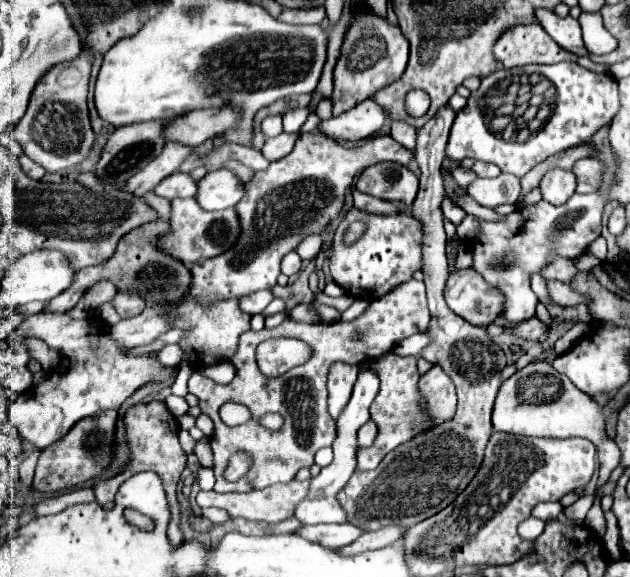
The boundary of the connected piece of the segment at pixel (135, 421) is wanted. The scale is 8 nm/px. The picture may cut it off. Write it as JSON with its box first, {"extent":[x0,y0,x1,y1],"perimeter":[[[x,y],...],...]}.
{"extent":[94,401,186,543],"perimeter":[[[150,401],[150,403],[142,403],[142,405],[134,405],[126,411],[124,415],[124,427],[126,427],[126,445],[132,453],[130,463],[124,467],[122,473],[114,475],[112,479],[106,481],[98,481],[94,485],[94,495],[96,501],[100,505],[114,501],[114,495],[118,491],[118,487],[130,477],[130,473],[138,473],[138,471],[146,471],[152,469],[154,473],[160,475],[166,495],[168,495],[168,503],[170,503],[170,511],[172,511],[172,519],[168,525],[168,537],[172,539],[172,543],[180,543],[182,541],[182,529],[180,529],[180,503],[176,499],[176,485],[180,481],[180,475],[186,467],[186,455],[178,443],[178,419],[168,411],[164,401]]]}

